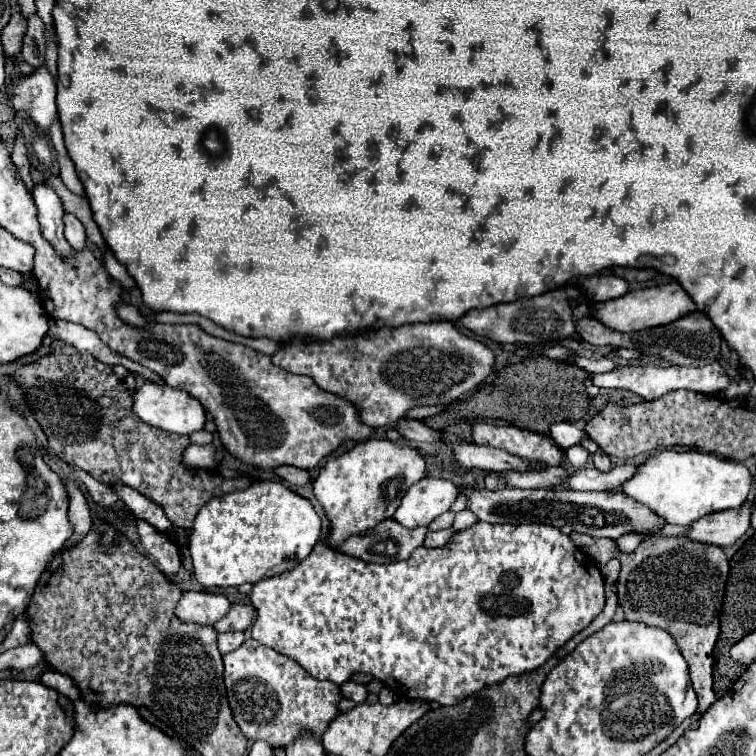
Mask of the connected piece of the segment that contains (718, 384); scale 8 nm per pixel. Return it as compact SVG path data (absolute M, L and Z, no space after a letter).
M716 361L706 365L706 367L668 367L668 369L630 365L630 367L618 367L610 373L592 375L590 379L596 387L628 389L628 391L640 395L642 399L658 399L658 397L662 397L662 395L666 395L668 391L674 391L674 389L688 389L688 391L698 391L698 393L718 393L730 383L724 369Z

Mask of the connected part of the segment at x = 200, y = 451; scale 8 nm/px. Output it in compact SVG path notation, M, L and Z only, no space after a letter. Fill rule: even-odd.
M190 445L184 453L184 465L214 469L216 467L214 455L216 455L214 445Z

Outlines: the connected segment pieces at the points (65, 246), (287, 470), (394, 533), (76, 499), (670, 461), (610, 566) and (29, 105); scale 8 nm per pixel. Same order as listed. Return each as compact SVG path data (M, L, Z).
M36 183L32 189L32 197L38 207L38 221L42 225L44 237L52 243L52 247L58 253L62 255L74 253L70 243L64 239L64 229L62 229L64 209L62 209L62 201L56 195L56 191L48 183Z
M284 465L284 467L274 469L274 473L276 473L280 479L288 481L290 485L306 485L306 483L312 481L310 473L304 471L304 469L298 469L298 467L286 467L286 465Z
M386 519L364 535L348 537L336 551L366 563L394 563L408 559L412 551L422 545L424 537L426 529L406 529L396 525L394 519Z
M66 483L68 495L70 495L70 521L74 525L74 535L66 541L66 547L78 543L92 527L92 517L90 517L90 509L88 503L84 499L84 495L80 493L80 489L76 487L76 483Z
M658 451L646 463L638 467L638 473L622 485L622 491L636 499L638 503L648 505L660 517L666 517L668 523L692 525L700 517L732 507L740 507L752 485L750 471L738 463L720 459L710 453L700 451Z
M610 559L602 569L602 577L606 583L616 583L618 581L618 573L620 573L620 561L618 559Z
M42 65L40 69L34 69L34 73L30 77L22 77L22 75L16 75L8 87L6 87L6 93L8 93L8 101L10 101L10 107L18 113L18 111L24 111L30 121L38 127L38 137L34 139L32 143L32 149L34 153L38 155L38 159L42 163L50 163L52 161L52 143L50 143L50 135L48 135L48 129L56 117L56 85L54 85L54 79L52 75L48 73L46 65Z

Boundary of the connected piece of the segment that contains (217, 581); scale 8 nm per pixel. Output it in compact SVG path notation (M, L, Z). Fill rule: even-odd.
M254 481L244 491L226 493L210 499L196 515L188 547L194 561L194 577L204 587L238 587L242 583L258 583L278 571L288 571L304 561L322 533L322 521L312 503L276 481Z

